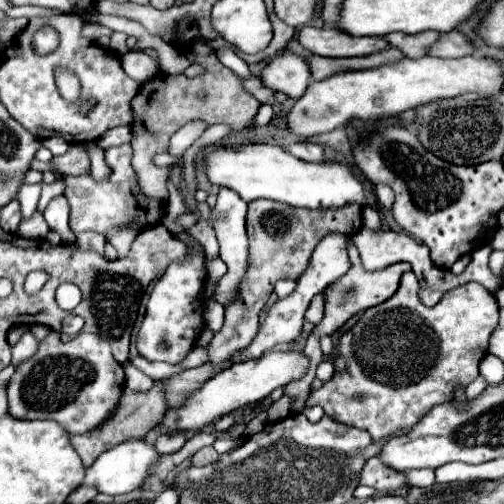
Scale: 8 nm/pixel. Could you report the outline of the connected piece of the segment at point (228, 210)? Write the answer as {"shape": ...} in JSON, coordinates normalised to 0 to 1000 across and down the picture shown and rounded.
{"shape":[[[448,371],[437,375],[433,383],[433,403],[417,423],[417,446],[429,462],[429,474],[437,482],[437,514],[452,526],[452,542],[433,558],[433,597],[440,605],[448,605],[476,554],[484,550],[484,530],[488,530],[488,510],[492,510],[492,470],[488,470],[488,411],[492,403],[484,403],[484,395],[476,395],[476,387],[468,387],[464,379],[452,379]]]}

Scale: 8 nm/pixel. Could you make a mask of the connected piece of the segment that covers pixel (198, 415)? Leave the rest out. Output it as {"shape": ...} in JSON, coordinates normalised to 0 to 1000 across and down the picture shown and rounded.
{"shape":[[[567,696],[567,700],[524,700],[512,712],[488,716],[488,720],[468,720],[456,724],[452,732],[440,732],[437,740],[429,740],[421,752],[413,752],[405,760],[405,768],[381,776],[357,808],[333,808],[333,815],[325,815],[317,839],[310,843],[310,851],[325,851],[325,859],[345,859],[345,855],[397,855],[417,839],[429,839],[437,827],[456,823],[460,815],[512,800],[524,788],[532,788],[548,768],[567,764],[591,748],[603,744],[611,728],[611,712],[603,708],[603,700],[587,700],[587,696]]]}

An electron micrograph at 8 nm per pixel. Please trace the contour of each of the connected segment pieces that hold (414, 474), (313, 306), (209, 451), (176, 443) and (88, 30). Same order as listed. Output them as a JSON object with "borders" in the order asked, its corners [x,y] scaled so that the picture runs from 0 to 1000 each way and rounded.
{"borders":[[[[810,931],[798,942],[817,966],[853,966],[861,958],[861,931]]],[[[627,585],[627,589],[615,597],[615,609],[611,609],[607,625],[603,625],[607,637],[631,645],[635,633],[639,633],[639,625],[643,625],[639,613],[643,613],[643,585]]],[[[405,887],[381,903],[381,923],[413,923],[413,919],[425,919],[429,907],[437,903],[425,895],[425,887]]],[[[349,859],[349,863],[321,863],[321,867],[313,867],[313,871],[310,871],[310,895],[313,895],[317,903],[349,899],[365,879],[369,879],[365,859]]],[[[169,46],[161,62],[161,69],[183,83],[192,81],[202,71],[220,71],[222,65],[222,60],[194,46]]]]}

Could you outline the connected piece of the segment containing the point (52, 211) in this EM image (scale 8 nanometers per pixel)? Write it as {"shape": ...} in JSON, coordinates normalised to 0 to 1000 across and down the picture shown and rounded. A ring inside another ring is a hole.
{"shape":[[[127,387],[107,391],[87,415],[87,435],[99,446],[99,454],[111,458],[127,482],[147,482],[147,462],[135,450],[135,427],[139,427],[139,407]]]}

